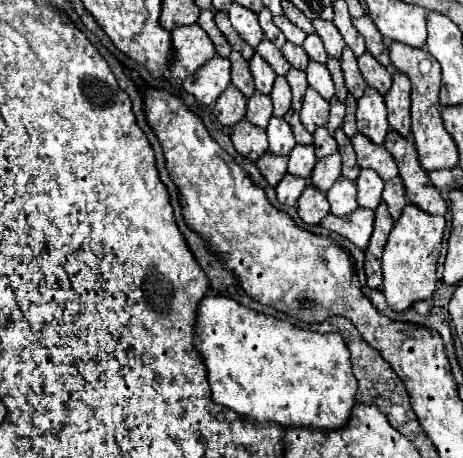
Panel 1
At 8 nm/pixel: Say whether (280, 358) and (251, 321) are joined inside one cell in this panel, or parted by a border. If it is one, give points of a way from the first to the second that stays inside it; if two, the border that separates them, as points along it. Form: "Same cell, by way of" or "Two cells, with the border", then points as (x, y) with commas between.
Same cell, by way of (269, 345)

